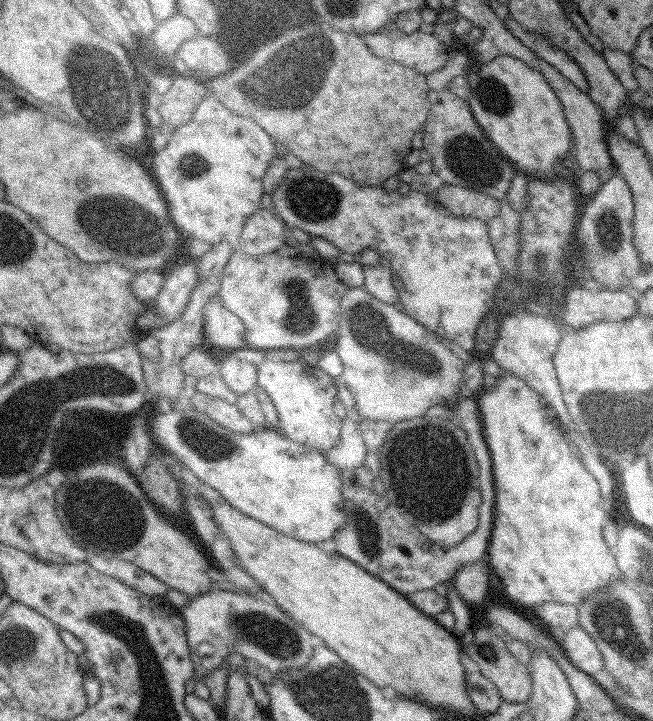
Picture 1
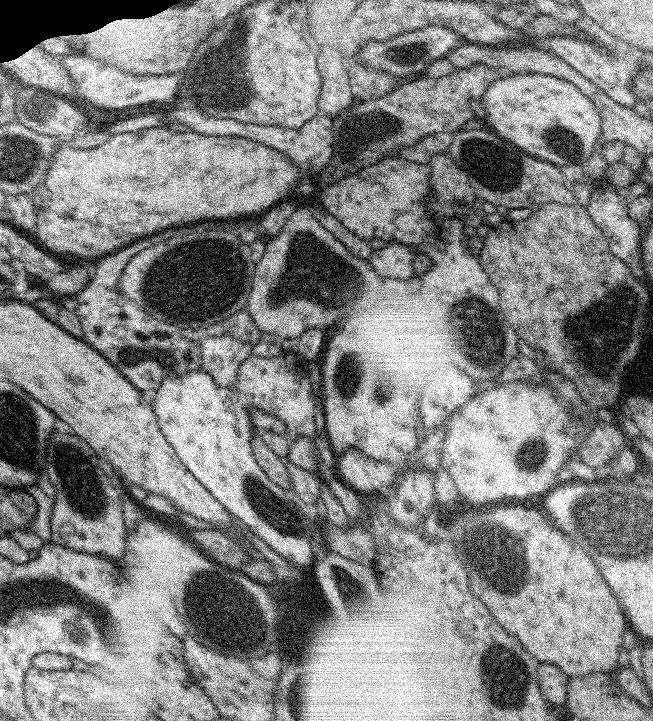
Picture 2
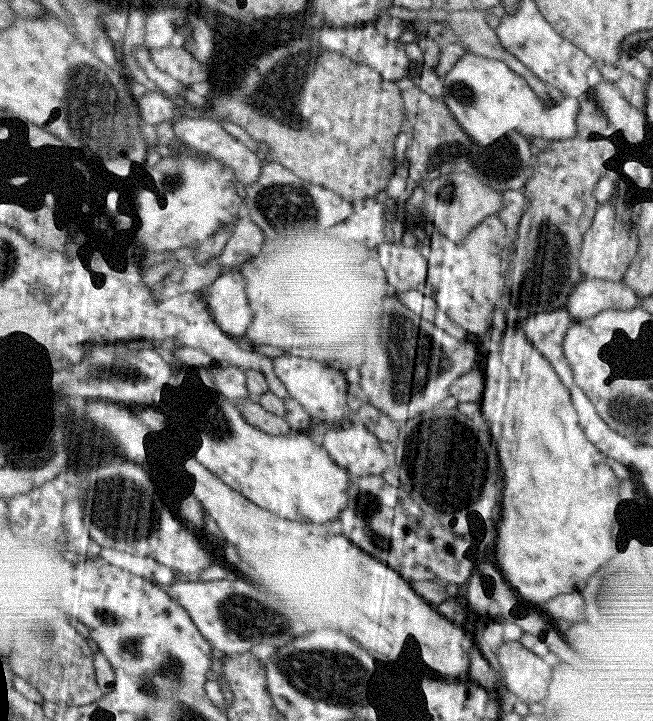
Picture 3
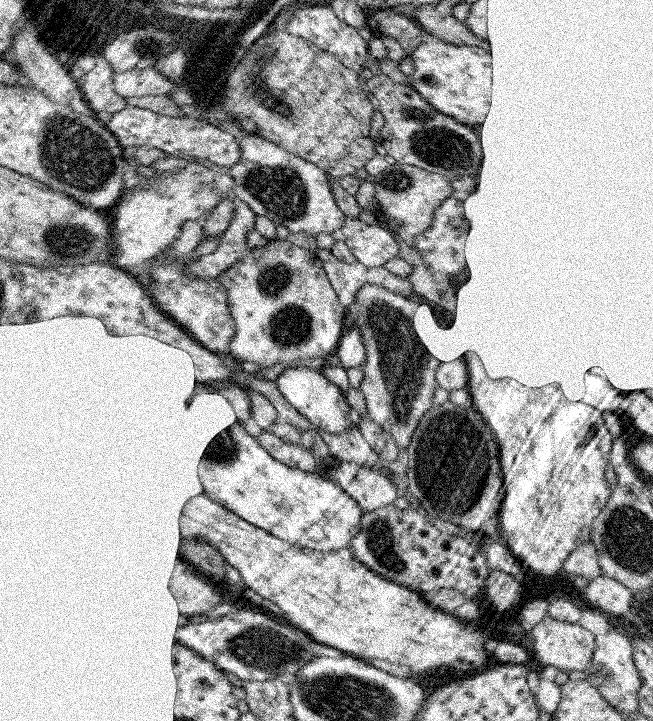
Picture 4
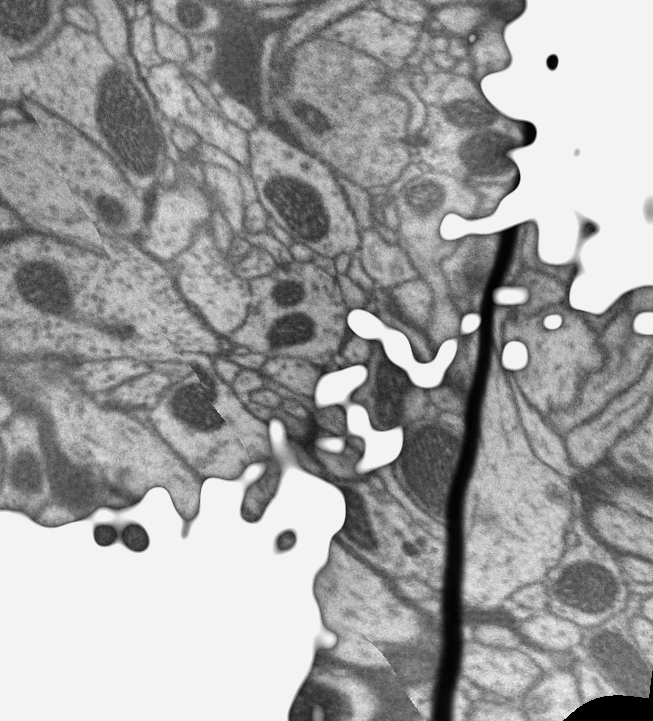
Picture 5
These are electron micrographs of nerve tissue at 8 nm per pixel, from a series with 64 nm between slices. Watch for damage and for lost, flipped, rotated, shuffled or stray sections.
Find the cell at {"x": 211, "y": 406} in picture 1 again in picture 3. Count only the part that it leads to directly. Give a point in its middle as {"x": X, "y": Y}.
{"x": 256, "y": 415}

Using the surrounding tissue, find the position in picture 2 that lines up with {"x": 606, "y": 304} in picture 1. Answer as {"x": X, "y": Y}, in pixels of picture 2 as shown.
{"x": 332, "y": 67}

